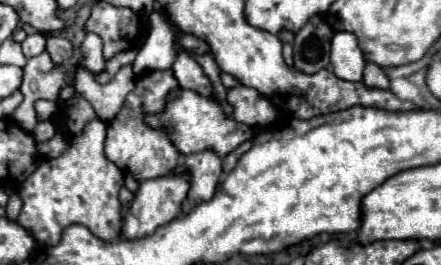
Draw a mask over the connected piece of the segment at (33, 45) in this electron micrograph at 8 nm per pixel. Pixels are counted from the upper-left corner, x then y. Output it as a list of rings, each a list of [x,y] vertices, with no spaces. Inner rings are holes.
[[[41,33],[27,35],[25,41],[21,43],[21,49],[23,49],[23,55],[25,55],[27,59],[43,53],[43,51],[45,51],[45,35],[41,35]]]

